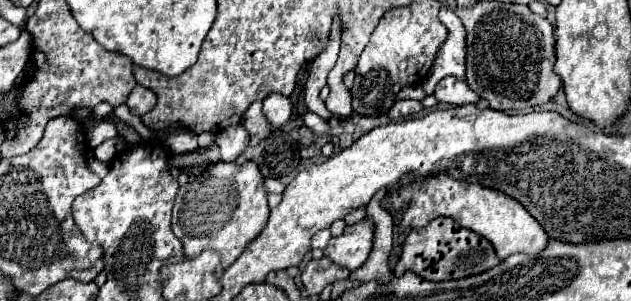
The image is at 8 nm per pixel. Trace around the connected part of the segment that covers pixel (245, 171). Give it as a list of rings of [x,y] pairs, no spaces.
[[[218,162],[212,170],[180,186],[172,210],[172,230],[182,242],[188,258],[196,258],[202,250],[210,248],[220,254],[220,266],[228,268],[242,254],[244,246],[262,232],[268,214],[270,208],[258,166],[254,162]]]

